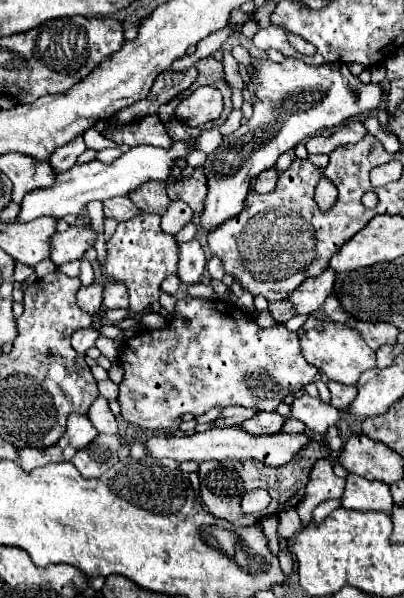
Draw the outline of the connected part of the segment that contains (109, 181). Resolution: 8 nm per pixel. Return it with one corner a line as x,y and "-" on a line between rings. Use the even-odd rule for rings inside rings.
174,142
170,150
164,148
152,148
152,146
136,146
126,150
118,160
112,164
102,164
100,160
92,160
88,164
76,164
66,172
56,174
56,184
50,188
38,188
24,196
20,204
20,212
16,216
16,224
26,224
42,214
64,218
66,214
82,214
82,208
92,200
108,200
114,196
126,196
146,180
166,180
170,176
170,170
174,166
174,160
184,158
188,154
188,148
192,144
188,142

